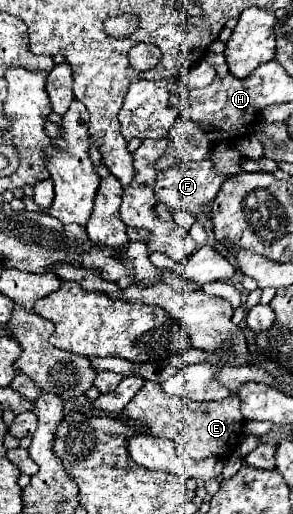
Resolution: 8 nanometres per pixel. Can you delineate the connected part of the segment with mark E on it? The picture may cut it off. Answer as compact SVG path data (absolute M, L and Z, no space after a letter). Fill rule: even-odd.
M147 381L145 387L127 403L123 415L147 425L151 435L175 441L177 449L185 451L191 459L197 461L205 457L225 459L225 453L231 453L241 439L245 423L239 411L237 395L229 395L227 399L215 403L197 403L191 399L167 395L165 391L161 391L161 385L157 381Z

